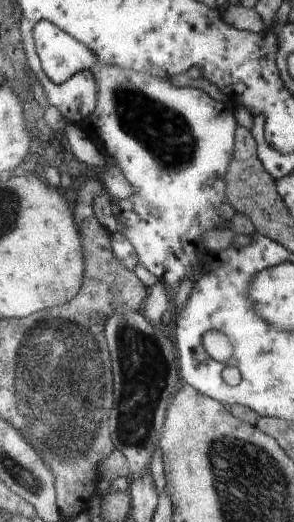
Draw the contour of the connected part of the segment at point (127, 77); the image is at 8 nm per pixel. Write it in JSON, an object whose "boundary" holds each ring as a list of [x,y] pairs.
{"boundary":[[[42,21],[41,24],[34,29],[34,37],[37,39],[38,53],[41,55],[43,66],[45,71],[49,74],[49,77],[58,84],[64,84],[71,81],[77,74],[90,71],[97,73],[98,89],[100,89],[100,101],[98,101],[98,108],[94,111],[99,121],[97,121],[95,128],[91,132],[96,145],[105,153],[105,155],[116,165],[120,165],[120,169],[124,171],[126,179],[134,185],[136,189],[136,195],[130,201],[121,201],[121,208],[116,209],[116,218],[119,221],[122,232],[126,237],[130,237],[130,241],[134,243],[134,247],[138,249],[139,259],[141,264],[152,272],[154,276],[159,278],[169,290],[172,296],[175,296],[180,287],[182,287],[182,281],[186,279],[200,279],[208,268],[212,268],[217,265],[218,259],[222,254],[215,254],[211,252],[206,243],[204,243],[204,233],[208,233],[210,229],[228,227],[231,223],[231,219],[236,217],[239,212],[229,203],[228,195],[226,195],[226,189],[228,189],[227,177],[229,176],[230,163],[234,160],[234,151],[237,149],[237,132],[241,129],[238,125],[238,119],[236,119],[236,107],[228,107],[226,103],[222,101],[216,101],[214,97],[210,97],[206,91],[202,89],[195,89],[194,87],[175,87],[172,85],[170,79],[166,77],[156,77],[154,73],[146,73],[146,71],[137,71],[136,69],[126,69],[122,65],[104,65],[104,61],[100,59],[100,55],[96,51],[92,51],[88,45],[84,45],[82,41],[76,39],[60,29],[58,25],[52,23],[52,21]]]}

